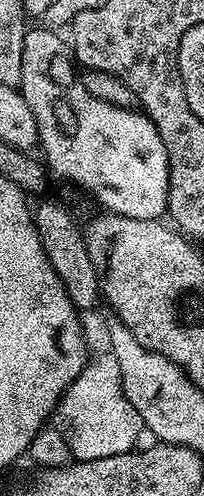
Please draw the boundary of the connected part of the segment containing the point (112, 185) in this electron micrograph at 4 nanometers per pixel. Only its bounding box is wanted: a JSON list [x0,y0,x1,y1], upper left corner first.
[18,27,169,220]

